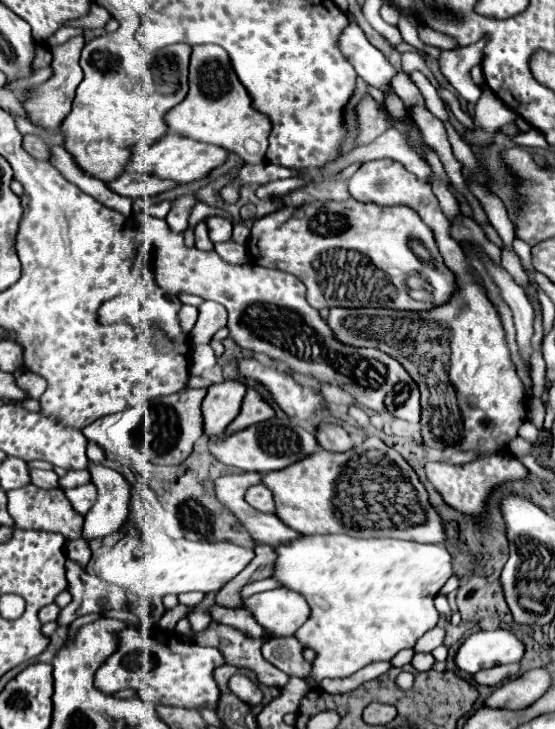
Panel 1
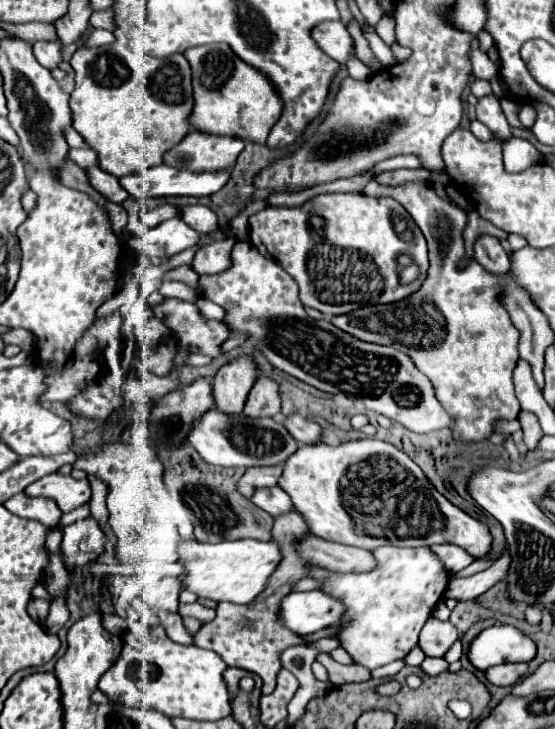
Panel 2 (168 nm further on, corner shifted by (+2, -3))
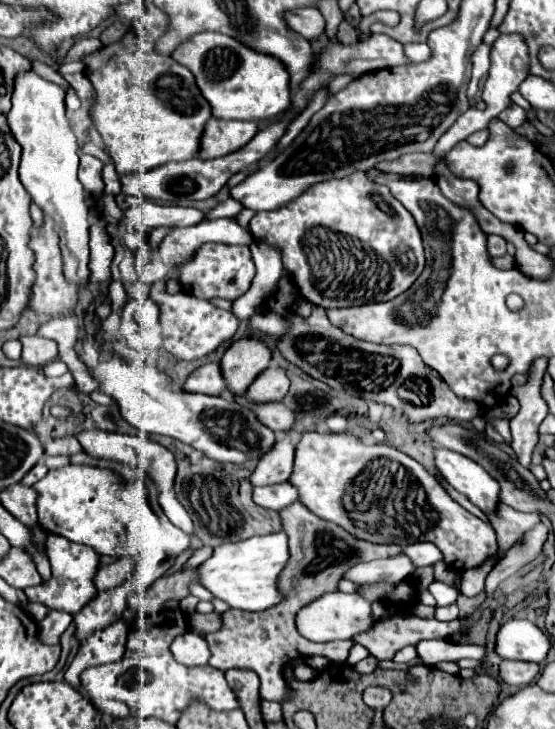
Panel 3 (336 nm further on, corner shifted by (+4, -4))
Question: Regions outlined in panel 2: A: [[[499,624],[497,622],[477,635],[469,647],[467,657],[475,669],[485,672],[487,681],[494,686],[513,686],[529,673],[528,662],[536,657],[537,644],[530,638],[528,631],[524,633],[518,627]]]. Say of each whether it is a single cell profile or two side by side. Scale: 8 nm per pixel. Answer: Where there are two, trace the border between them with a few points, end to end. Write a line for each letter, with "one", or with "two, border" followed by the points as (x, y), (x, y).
A: two, border (527, 662), (501, 662), (490, 666), (484, 671)

